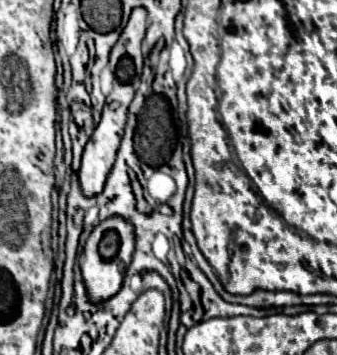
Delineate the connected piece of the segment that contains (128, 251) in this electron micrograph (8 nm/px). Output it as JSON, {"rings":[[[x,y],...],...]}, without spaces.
{"rings":[[[114,216],[100,222],[92,230],[92,234],[84,244],[84,264],[80,266],[86,294],[92,304],[102,304],[110,300],[114,294],[118,294],[118,290],[122,288],[126,268],[132,260],[132,252],[134,252],[134,232],[126,220]]]}

